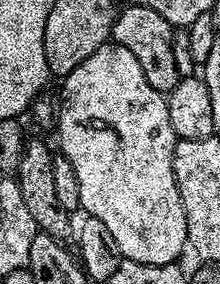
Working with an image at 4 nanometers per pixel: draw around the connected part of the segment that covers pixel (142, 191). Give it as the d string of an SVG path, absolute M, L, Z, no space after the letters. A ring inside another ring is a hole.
M113 40L105 42L103 46L91 52L82 64L78 64L72 72L62 78L62 84L64 84L64 91L61 92L60 98L64 101L64 107L60 110L60 147L58 148L61 153L68 157L70 164L74 164L74 176L78 176L80 209L85 210L90 216L98 216L98 220L102 220L102 224L106 224L106 229L114 235L114 241L118 244L121 259L138 264L173 265L177 261L176 257L188 246L188 233L186 232L186 212L182 208L182 196L178 192L176 177L174 176L172 157L178 139L170 124L167 97L156 91L147 82L141 65L138 64L138 60L134 58L130 49L120 46Z

